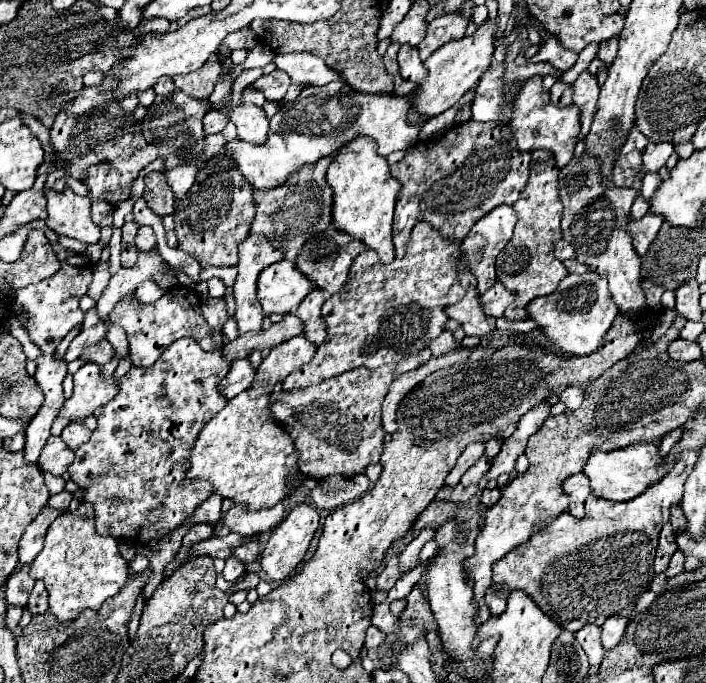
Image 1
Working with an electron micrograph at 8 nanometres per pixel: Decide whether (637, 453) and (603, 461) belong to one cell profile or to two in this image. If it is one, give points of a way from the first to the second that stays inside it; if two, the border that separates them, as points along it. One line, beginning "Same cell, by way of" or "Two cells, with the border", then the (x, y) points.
Same cell, by way of (620, 462)

